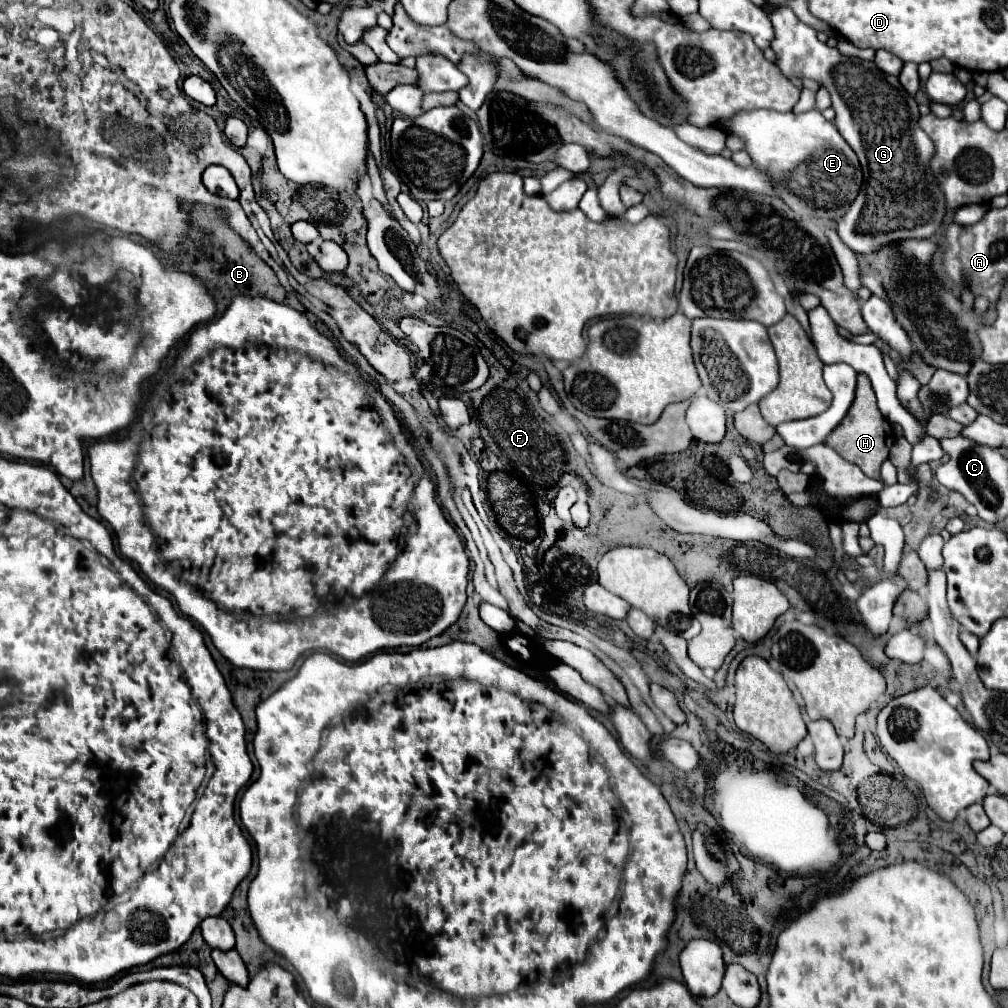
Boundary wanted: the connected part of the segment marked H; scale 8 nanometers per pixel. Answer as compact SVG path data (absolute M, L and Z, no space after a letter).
M858 375L858 387L856 387L856 399L852 403L852 409L844 417L844 421L838 425L834 433L826 439L826 445L836 449L846 461L858 465L868 477L880 479L880 465L888 457L890 447L892 447L892 425L882 417L878 405L876 405L876 395L870 385L870 379L866 375Z

